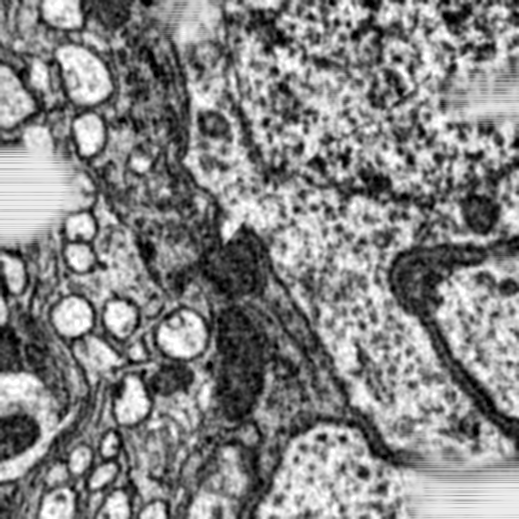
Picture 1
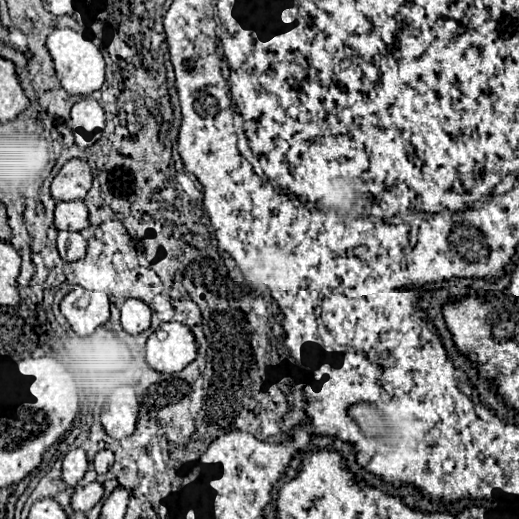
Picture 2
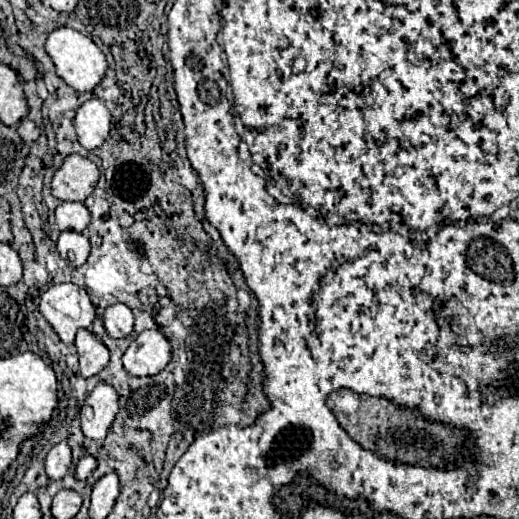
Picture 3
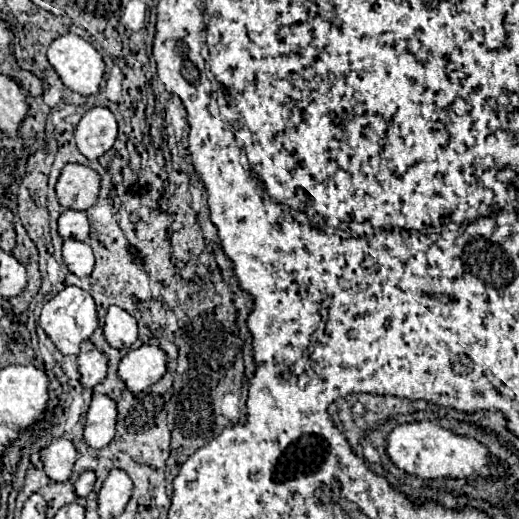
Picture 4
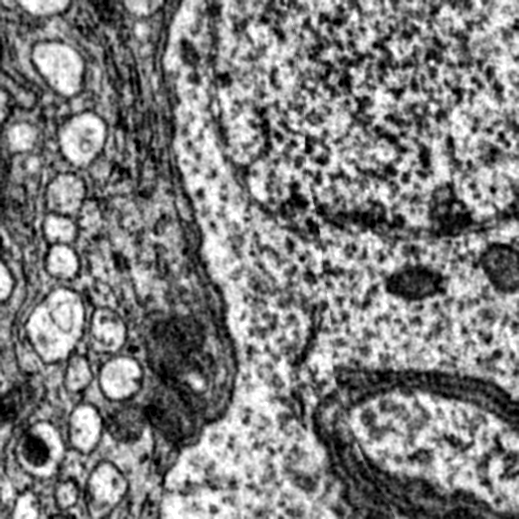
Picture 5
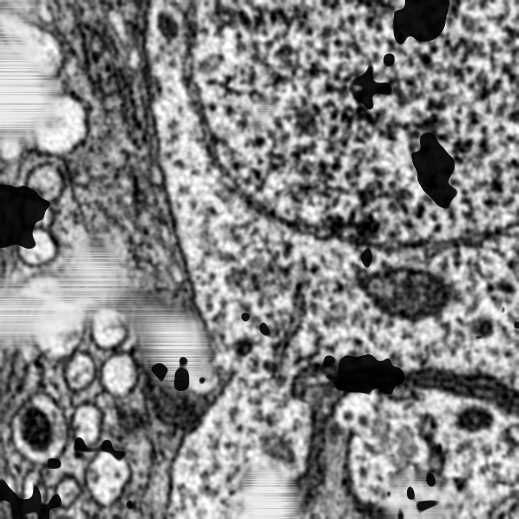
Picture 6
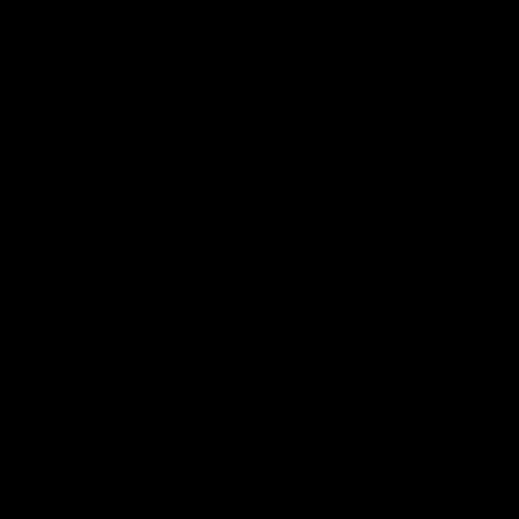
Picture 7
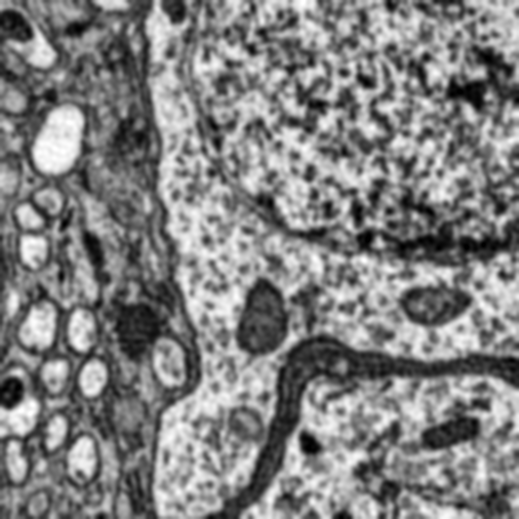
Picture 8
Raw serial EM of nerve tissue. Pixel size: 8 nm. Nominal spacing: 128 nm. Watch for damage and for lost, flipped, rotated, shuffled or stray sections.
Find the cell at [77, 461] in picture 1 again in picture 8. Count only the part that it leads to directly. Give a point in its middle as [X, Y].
[14, 411]

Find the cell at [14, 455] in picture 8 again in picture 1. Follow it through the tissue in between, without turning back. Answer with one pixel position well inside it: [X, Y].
[58, 512]

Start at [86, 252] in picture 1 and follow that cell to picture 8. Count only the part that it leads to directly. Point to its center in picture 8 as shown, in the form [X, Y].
[34, 248]

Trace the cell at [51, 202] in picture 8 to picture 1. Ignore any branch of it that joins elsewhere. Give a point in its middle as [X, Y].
[79, 196]

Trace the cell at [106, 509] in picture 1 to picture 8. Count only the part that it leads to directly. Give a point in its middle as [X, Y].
[82, 459]

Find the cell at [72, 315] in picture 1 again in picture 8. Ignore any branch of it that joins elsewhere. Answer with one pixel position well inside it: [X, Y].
[39, 332]

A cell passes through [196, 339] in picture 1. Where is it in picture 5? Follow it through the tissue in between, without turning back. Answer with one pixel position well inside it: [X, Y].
[121, 378]

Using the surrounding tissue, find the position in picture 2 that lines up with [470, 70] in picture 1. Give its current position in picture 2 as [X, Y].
[449, 80]

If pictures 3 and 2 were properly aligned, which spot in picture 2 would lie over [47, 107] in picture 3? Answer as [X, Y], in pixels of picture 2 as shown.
[37, 107]

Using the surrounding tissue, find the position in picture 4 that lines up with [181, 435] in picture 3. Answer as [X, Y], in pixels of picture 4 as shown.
[191, 443]

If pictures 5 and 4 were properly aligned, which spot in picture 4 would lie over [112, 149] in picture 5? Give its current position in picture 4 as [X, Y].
[119, 145]

